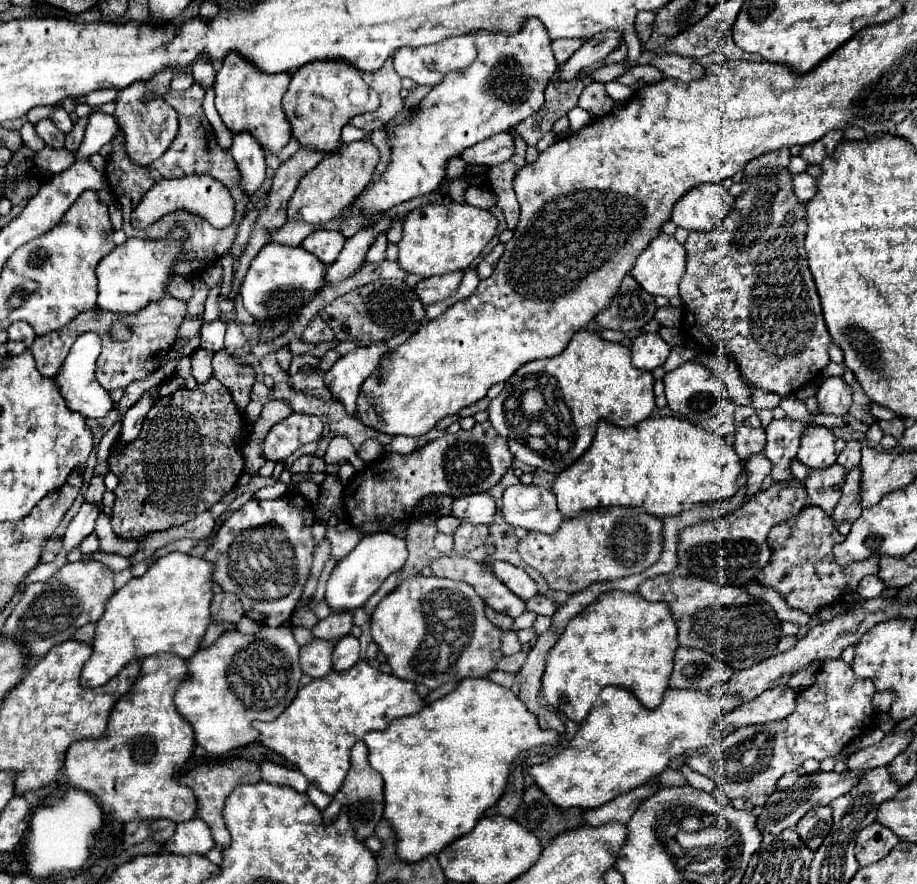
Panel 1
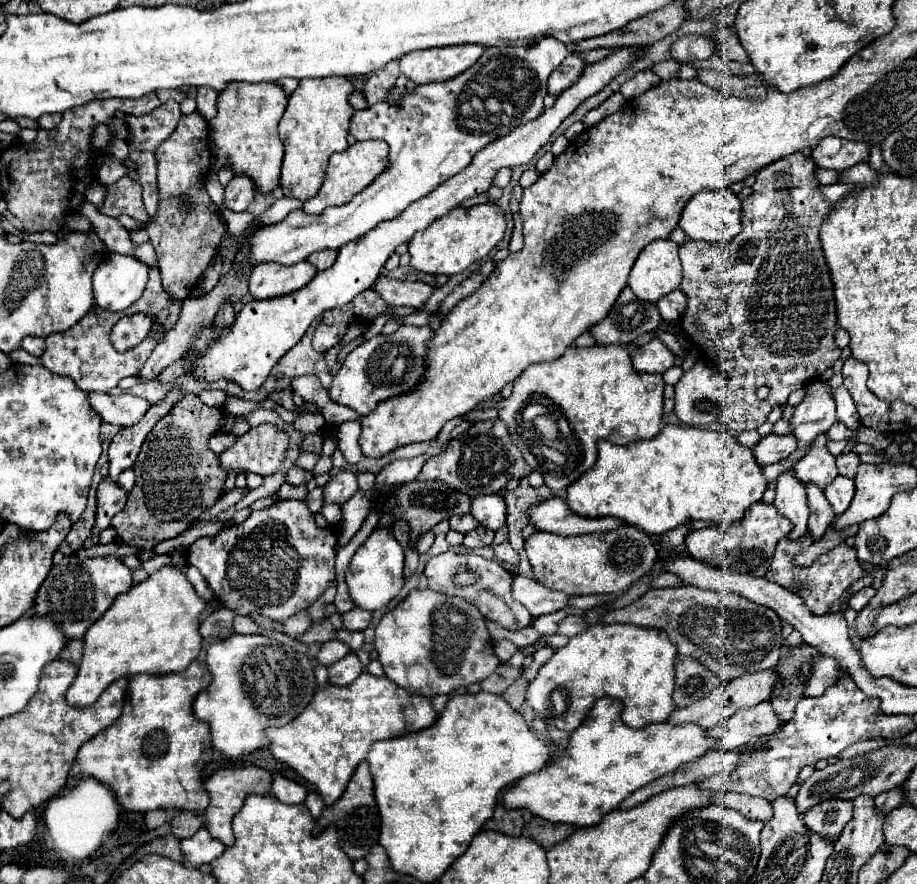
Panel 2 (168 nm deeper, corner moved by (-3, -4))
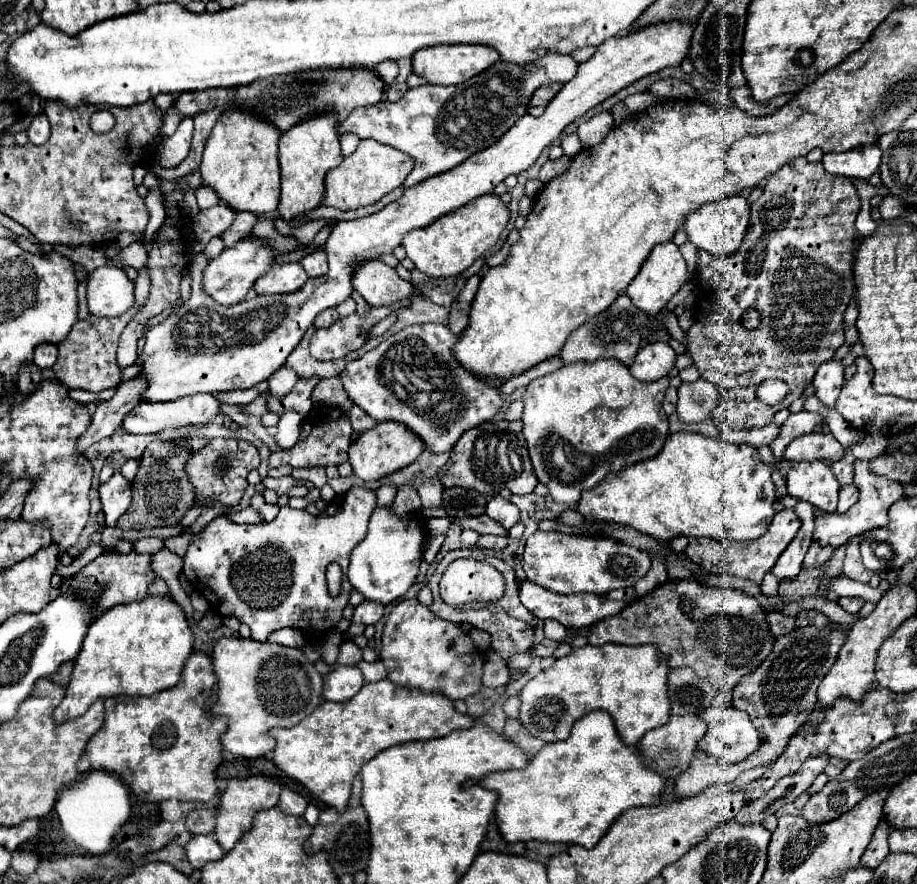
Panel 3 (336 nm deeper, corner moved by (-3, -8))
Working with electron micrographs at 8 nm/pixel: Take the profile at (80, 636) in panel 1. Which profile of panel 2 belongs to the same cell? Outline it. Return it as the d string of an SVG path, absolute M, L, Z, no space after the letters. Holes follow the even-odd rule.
M76 639L76 641L70 641L62 651L60 651L60 659L68 659L72 663L80 663L82 659L82 651L84 651L84 645L82 645L82 639Z

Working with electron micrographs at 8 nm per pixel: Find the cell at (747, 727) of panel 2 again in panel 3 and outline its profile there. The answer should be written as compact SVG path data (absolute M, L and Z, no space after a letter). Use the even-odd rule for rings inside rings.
M708 707L700 713L700 719L708 727L700 741L700 751L706 755L738 763L762 743L750 717L734 707Z

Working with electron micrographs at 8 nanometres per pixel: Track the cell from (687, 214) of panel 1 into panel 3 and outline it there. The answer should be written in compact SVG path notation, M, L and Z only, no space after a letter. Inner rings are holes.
M734 195L734 197L726 197L724 201L702 205L698 211L688 215L688 219L684 223L684 229L688 233L688 239L698 249L704 249L704 251L714 253L714 255L732 255L732 253L738 251L738 247L740 247L740 243L746 235L748 221L750 221L748 201L740 195Z

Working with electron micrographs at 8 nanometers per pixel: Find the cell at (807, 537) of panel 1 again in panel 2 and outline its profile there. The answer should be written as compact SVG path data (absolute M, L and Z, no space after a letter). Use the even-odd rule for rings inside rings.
M806 533L802 535L798 541L790 541L788 537L780 539L778 545L776 545L776 551L774 551L774 559L770 563L770 569L766 573L766 579L772 581L772 583L778 583L794 593L798 593L804 603L808 605L808 609L814 613L814 615L824 615L830 611L830 607L840 599L840 595L846 591L848 585L852 585L854 581L866 577L866 575L872 575L874 577L873 587L878 589L882 584L882 579L884 579L885 570L882 567L874 567L870 571L862 569L860 561L856 559L856 553L852 547L848 545L838 545L834 549L830 549L828 553L824 553L822 557L818 557L812 565L808 567L798 567L794 563L794 557L804 551L808 545L812 543L812 535Z

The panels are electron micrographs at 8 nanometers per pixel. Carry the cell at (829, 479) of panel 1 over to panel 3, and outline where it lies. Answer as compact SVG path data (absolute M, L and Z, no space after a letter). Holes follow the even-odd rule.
M846 485L840 487L840 501L838 501L838 513L846 513L856 501L858 501L858 487L856 485Z

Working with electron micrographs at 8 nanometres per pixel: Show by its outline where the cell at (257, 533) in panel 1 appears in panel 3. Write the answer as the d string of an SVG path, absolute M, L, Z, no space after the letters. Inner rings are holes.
M352 487L344 501L334 515L312 515L306 509L292 509L280 507L280 513L270 523L258 525L238 525L232 523L226 515L218 515L212 519L202 533L194 535L188 545L188 553L184 557L184 575L194 585L194 589L208 601L210 611L220 615L232 615L250 627L250 637L254 641L264 643L272 631L290 627L290 629L304 629L308 625L318 625L318 633L326 633L328 629L336 627L342 619L342 611L348 605L352 585L346 577L350 549L362 541L368 529L368 519L376 509L376 493L366 487ZM336 561L342 565L342 593L338 597L330 597L326 591L326 567Z

